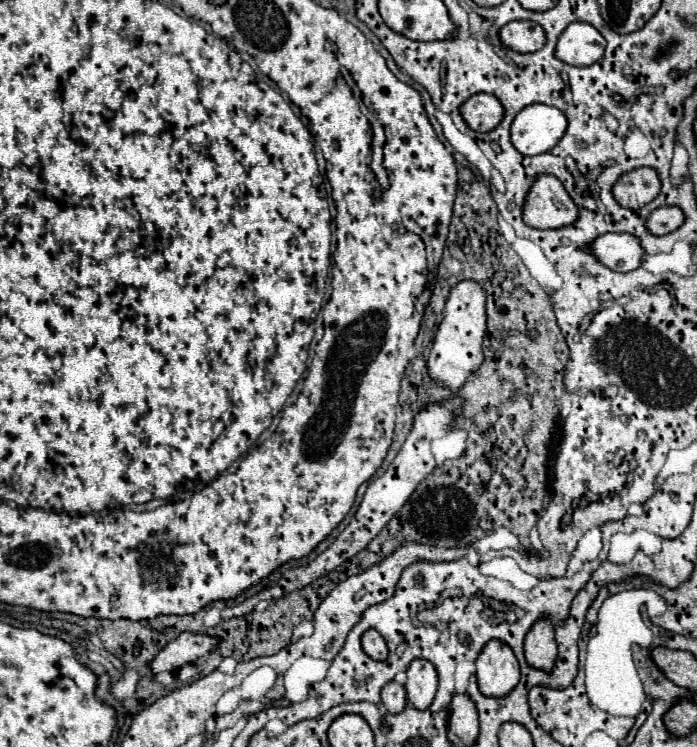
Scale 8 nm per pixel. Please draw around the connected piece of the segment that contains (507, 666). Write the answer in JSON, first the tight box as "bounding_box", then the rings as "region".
{"bounding_box":[476,640,520,696],"region":[[[490,640],[476,660],[476,678],[486,696],[506,696],[520,680],[520,666],[512,648]]]}

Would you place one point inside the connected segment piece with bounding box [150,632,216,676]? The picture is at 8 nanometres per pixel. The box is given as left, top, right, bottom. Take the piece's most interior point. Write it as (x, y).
(186, 648)

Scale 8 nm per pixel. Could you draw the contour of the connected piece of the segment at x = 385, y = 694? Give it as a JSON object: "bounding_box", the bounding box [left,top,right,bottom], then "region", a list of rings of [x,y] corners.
{"bounding_box":[382,680,406,714],"region":[[[396,680],[388,682],[384,688],[382,688],[382,704],[388,712],[396,714],[404,708],[406,704],[406,690],[402,684],[398,684]]]}

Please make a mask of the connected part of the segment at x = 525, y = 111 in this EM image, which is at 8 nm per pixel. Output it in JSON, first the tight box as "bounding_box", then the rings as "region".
{"bounding_box":[510,104,566,156],"region":[[[530,104],[522,108],[510,128],[512,144],[520,154],[534,156],[548,152],[566,132],[566,116],[546,104]]]}

